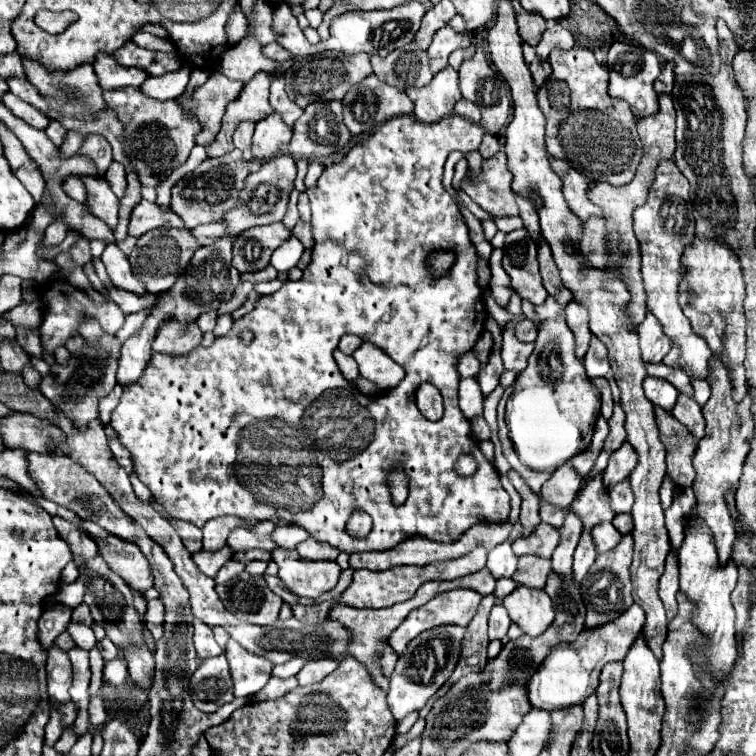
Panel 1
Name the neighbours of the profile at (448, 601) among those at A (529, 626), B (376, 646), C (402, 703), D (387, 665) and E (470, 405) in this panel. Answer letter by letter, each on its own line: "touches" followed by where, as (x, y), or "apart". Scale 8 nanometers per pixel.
A: apart
B: touches (429, 601)
C: touches (429, 629)
D: touches (391, 649)
E: apart

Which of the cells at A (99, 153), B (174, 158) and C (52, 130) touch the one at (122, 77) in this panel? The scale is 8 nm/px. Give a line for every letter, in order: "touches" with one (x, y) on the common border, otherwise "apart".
A: apart
B: touches (122, 88)
C: apart

